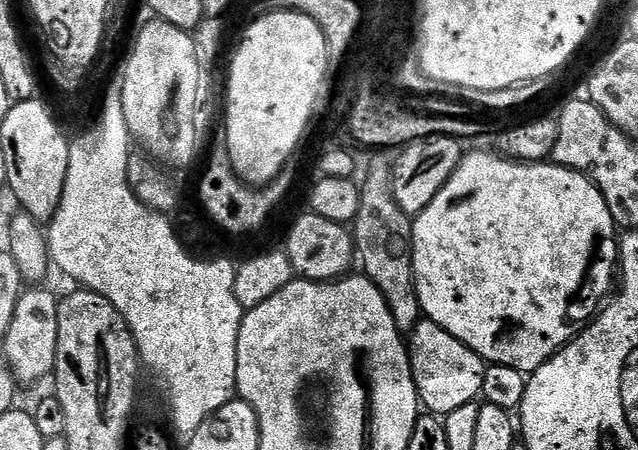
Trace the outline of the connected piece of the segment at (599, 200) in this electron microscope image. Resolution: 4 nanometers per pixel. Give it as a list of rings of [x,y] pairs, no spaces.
[[[476,150],[473,154],[465,153],[463,157],[461,157],[456,171],[448,177],[448,183],[446,183],[446,185],[444,185],[444,187],[438,192],[438,196],[434,196],[434,200],[430,200],[430,204],[424,211],[415,215],[412,224],[412,267],[416,273],[416,291],[420,297],[420,308],[423,317],[427,319],[427,321],[438,324],[442,328],[446,328],[446,332],[450,332],[450,336],[454,336],[458,340],[462,340],[462,344],[466,344],[470,347],[478,357],[484,359],[485,363],[494,366],[505,365],[506,368],[514,368],[527,376],[534,373],[541,364],[546,360],[550,360],[564,347],[564,345],[568,343],[570,340],[570,333],[568,334],[568,321],[572,325],[576,326],[575,328],[583,328],[587,326],[588,323],[593,321],[596,315],[600,313],[602,303],[605,299],[613,293],[614,282],[612,286],[612,277],[617,277],[618,274],[618,227],[615,220],[610,216],[610,208],[606,208],[606,202],[602,196],[602,192],[598,192],[596,185],[594,185],[593,182],[591,182],[591,180],[582,172],[571,170],[570,168],[562,168],[551,160],[543,162],[513,161],[511,158],[505,157],[499,152],[493,152],[492,150],[491,152],[488,150]]]

